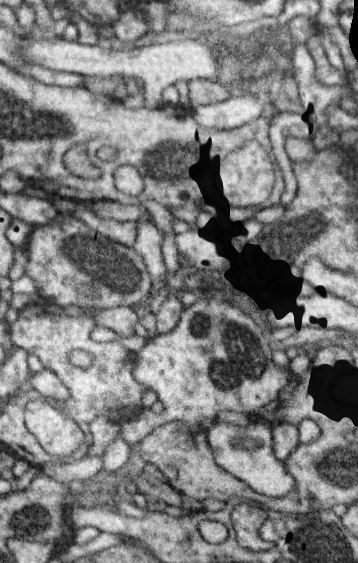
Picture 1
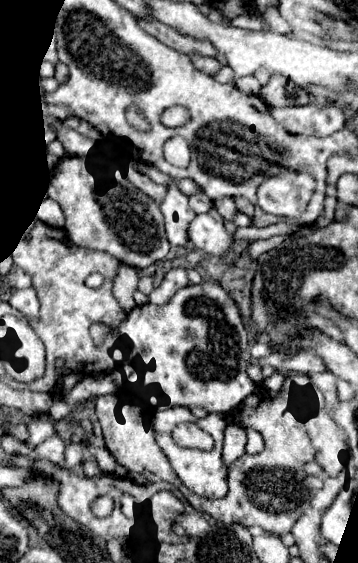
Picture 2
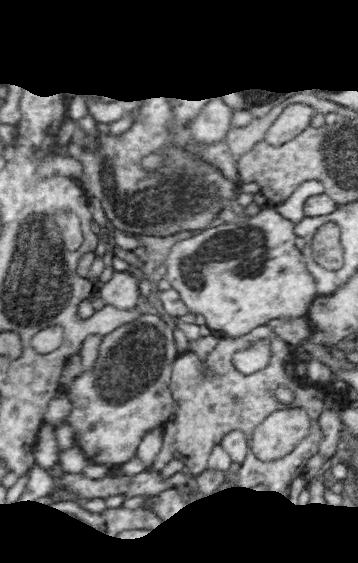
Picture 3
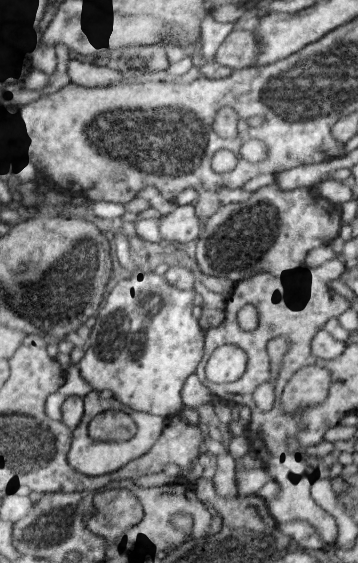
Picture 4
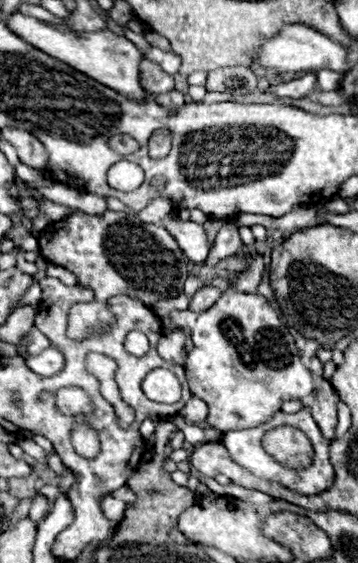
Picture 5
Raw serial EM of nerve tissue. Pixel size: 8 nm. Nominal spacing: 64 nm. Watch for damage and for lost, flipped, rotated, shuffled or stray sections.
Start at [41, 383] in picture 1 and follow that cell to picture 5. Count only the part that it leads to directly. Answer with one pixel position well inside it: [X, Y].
[48, 363]

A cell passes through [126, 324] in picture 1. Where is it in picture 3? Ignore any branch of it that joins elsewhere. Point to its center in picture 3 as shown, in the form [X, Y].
[205, 345]

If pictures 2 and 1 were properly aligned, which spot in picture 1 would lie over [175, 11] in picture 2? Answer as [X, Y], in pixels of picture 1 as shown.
[76, 53]

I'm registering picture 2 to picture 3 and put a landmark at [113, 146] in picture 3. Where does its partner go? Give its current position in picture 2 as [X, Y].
[349, 274]

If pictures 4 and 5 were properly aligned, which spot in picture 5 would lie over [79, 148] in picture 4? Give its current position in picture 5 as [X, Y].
[297, 162]

